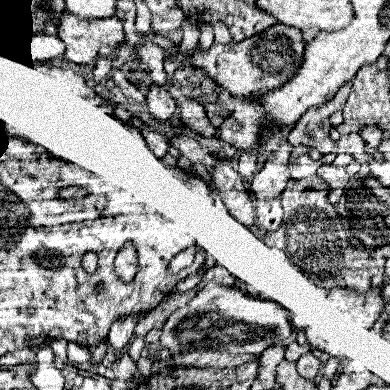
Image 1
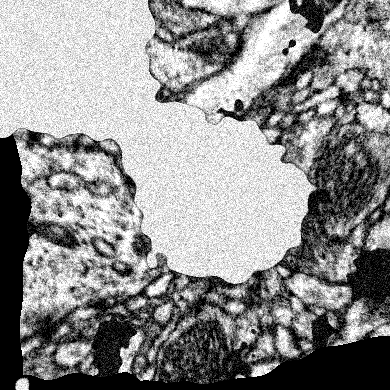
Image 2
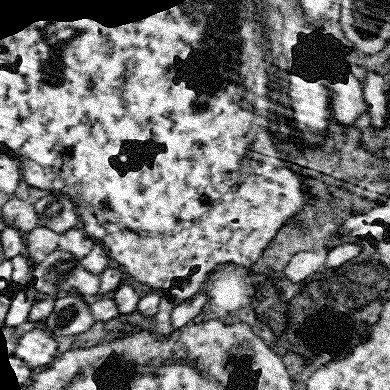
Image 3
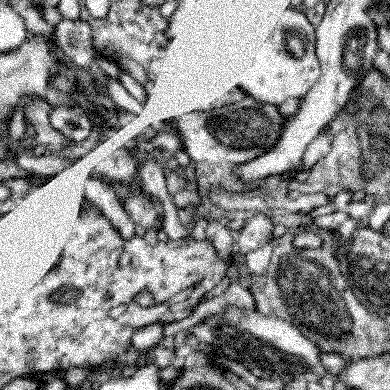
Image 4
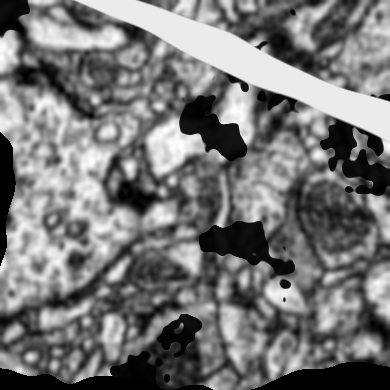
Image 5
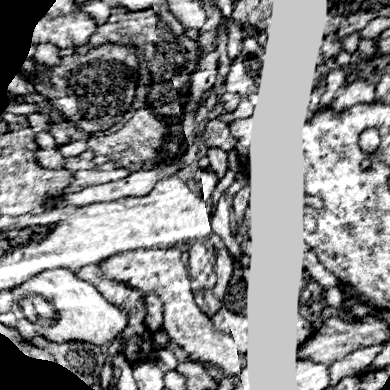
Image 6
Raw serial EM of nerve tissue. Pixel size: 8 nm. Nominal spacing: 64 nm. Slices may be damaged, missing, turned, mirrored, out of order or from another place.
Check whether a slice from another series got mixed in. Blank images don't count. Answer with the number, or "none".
3

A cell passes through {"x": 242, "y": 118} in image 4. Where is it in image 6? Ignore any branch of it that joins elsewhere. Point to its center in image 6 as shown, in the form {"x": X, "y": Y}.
{"x": 164, "y": 270}

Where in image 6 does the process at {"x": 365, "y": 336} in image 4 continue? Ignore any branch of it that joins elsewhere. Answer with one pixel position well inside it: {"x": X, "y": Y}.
{"x": 171, "y": 53}

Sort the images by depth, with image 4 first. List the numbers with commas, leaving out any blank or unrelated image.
4, 1, 2, 6, 5

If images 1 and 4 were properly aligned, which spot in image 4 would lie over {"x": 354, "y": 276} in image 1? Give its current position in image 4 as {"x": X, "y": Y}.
{"x": 369, "y": 350}

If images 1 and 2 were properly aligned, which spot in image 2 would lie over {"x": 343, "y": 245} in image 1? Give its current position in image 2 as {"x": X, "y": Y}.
{"x": 312, "y": 225}

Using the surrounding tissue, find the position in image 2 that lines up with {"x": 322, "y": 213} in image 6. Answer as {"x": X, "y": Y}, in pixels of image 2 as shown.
{"x": 97, "y": 182}

